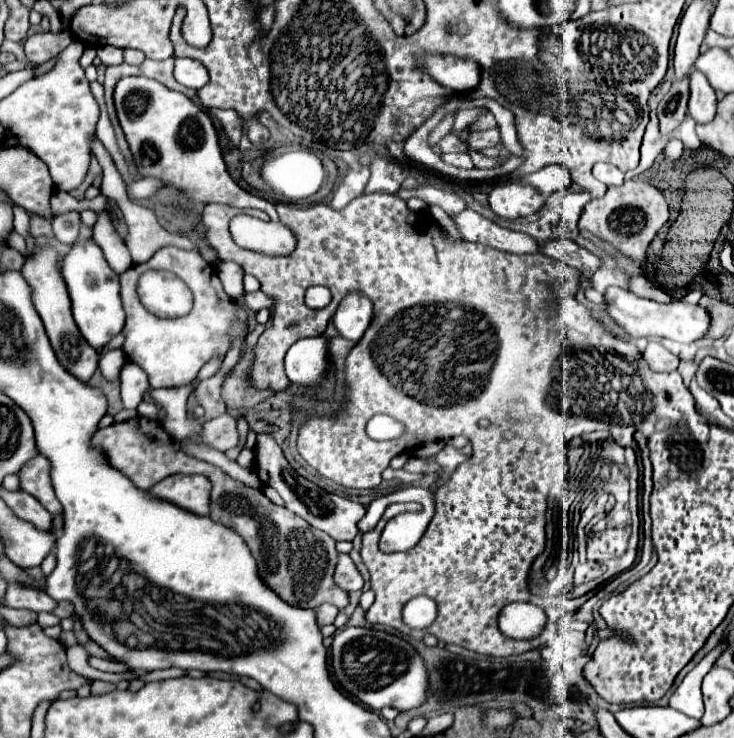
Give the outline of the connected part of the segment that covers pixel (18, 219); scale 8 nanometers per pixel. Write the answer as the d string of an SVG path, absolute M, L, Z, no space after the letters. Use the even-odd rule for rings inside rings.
M13 208L13 212L15 212L15 232L27 238L29 236L29 214L21 208Z

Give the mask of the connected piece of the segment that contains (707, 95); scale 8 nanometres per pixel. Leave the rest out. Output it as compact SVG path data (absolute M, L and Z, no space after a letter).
M693 70L691 74L691 98L689 98L689 114L697 124L709 124L717 112L717 98L707 78L701 72Z

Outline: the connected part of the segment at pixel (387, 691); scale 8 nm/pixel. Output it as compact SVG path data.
M341 628L335 632L331 644L331 668L339 686L371 710L381 710L385 706L411 710L425 702L425 664L399 636L369 628Z

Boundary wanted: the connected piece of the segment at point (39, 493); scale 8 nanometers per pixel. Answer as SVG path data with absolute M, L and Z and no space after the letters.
M35 456L29 464L21 468L19 476L21 476L21 488L31 496L35 496L51 512L51 516L63 514L61 502L53 492L51 464L49 460L45 460L45 456Z

